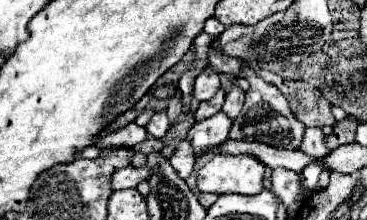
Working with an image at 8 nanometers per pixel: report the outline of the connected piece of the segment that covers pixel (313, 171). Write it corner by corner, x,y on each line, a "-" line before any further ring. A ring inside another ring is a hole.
312,161
312,165
308,165
308,167
302,171
302,181
304,181
304,185
306,185
308,189
314,189
316,183
318,183
320,173
322,173
322,167

